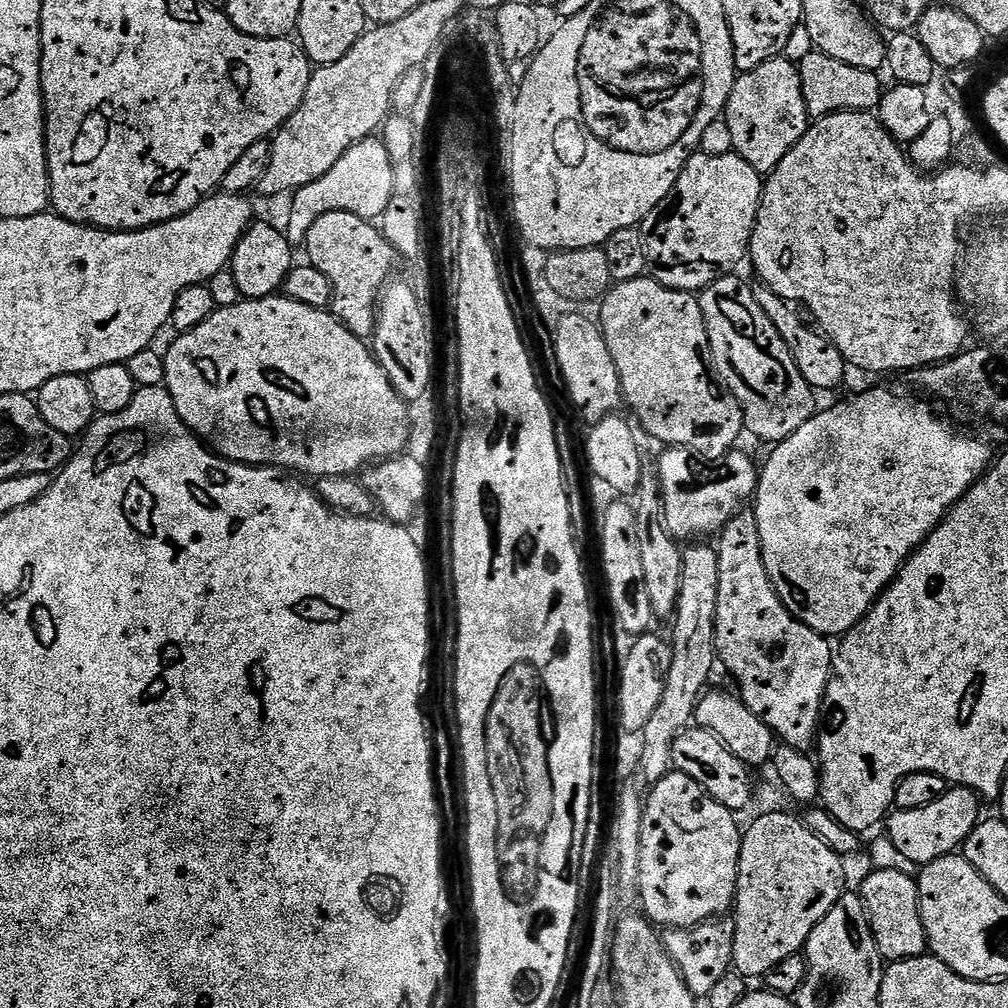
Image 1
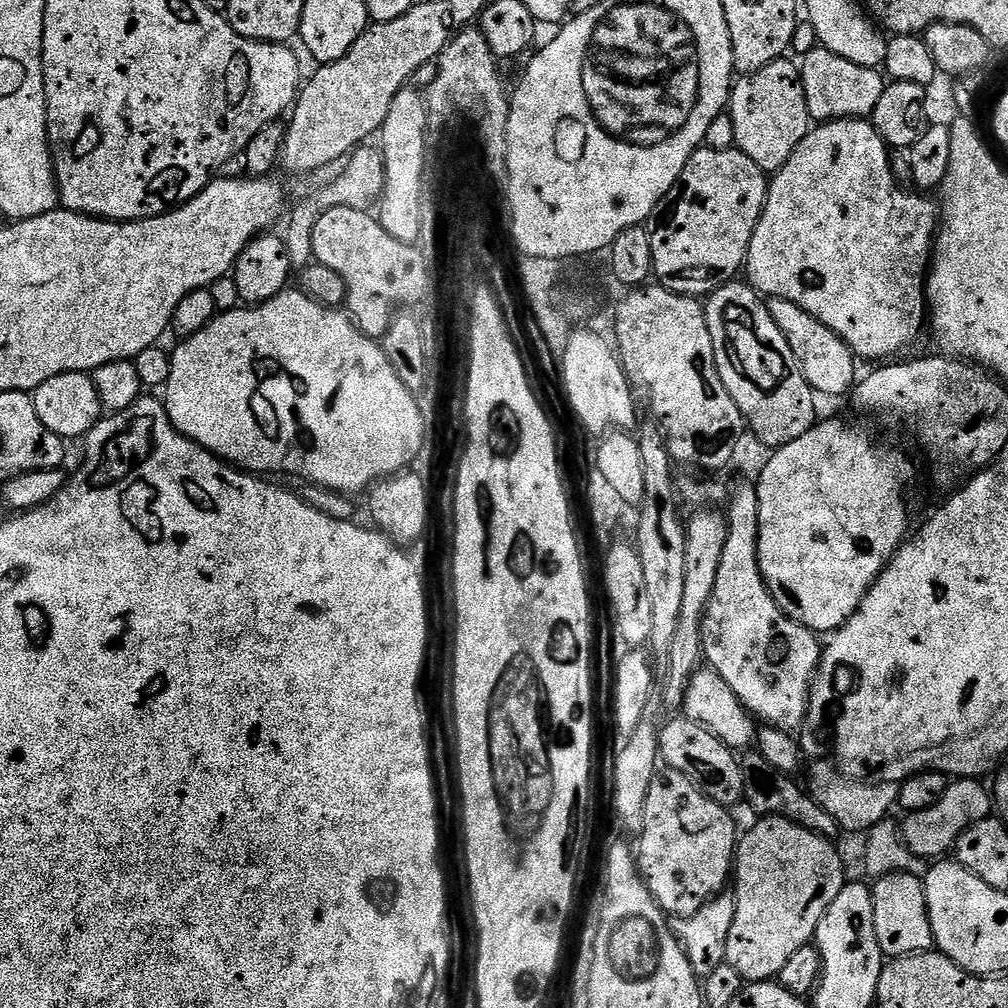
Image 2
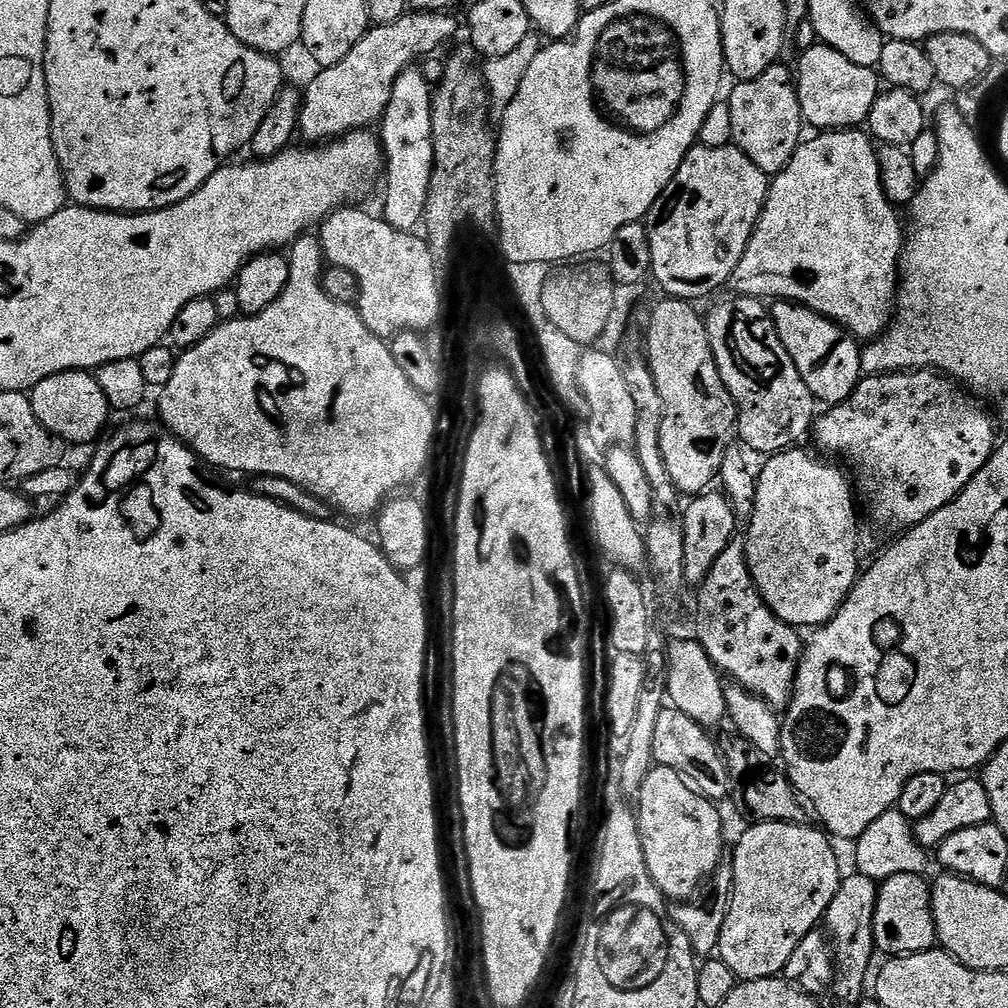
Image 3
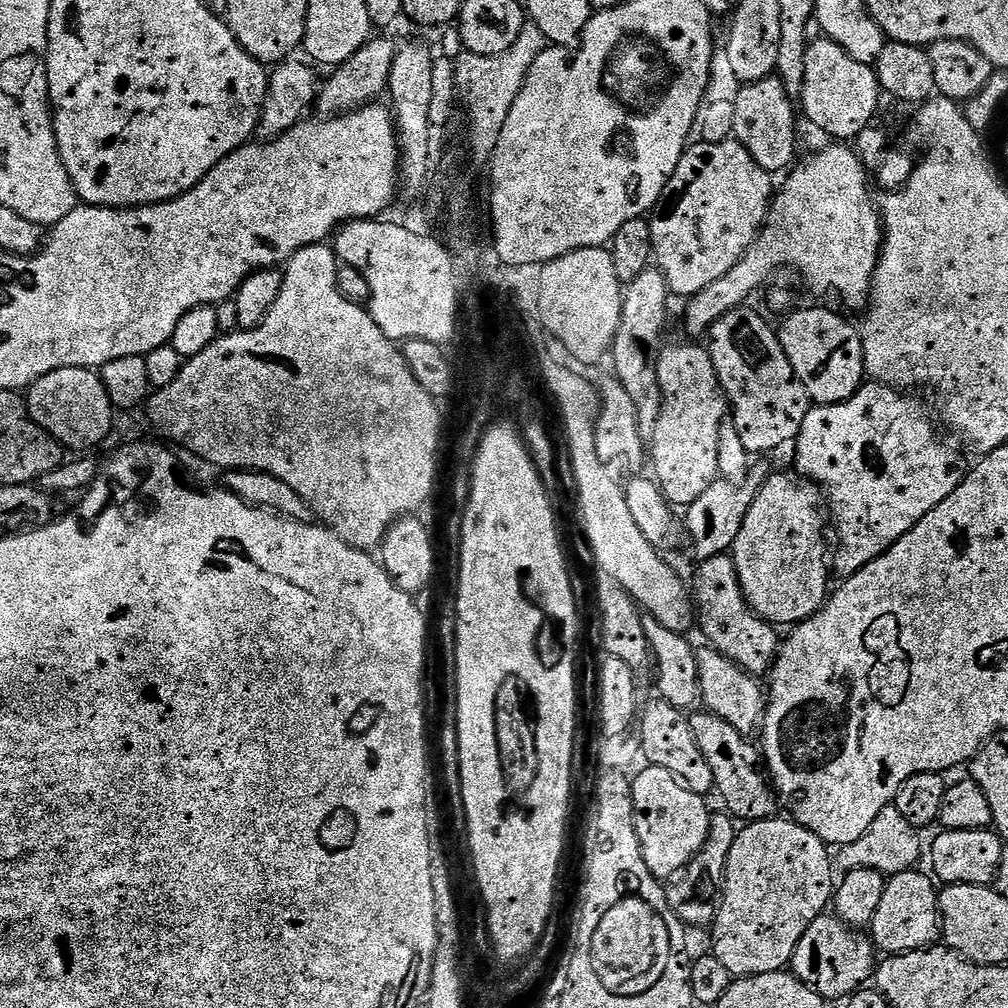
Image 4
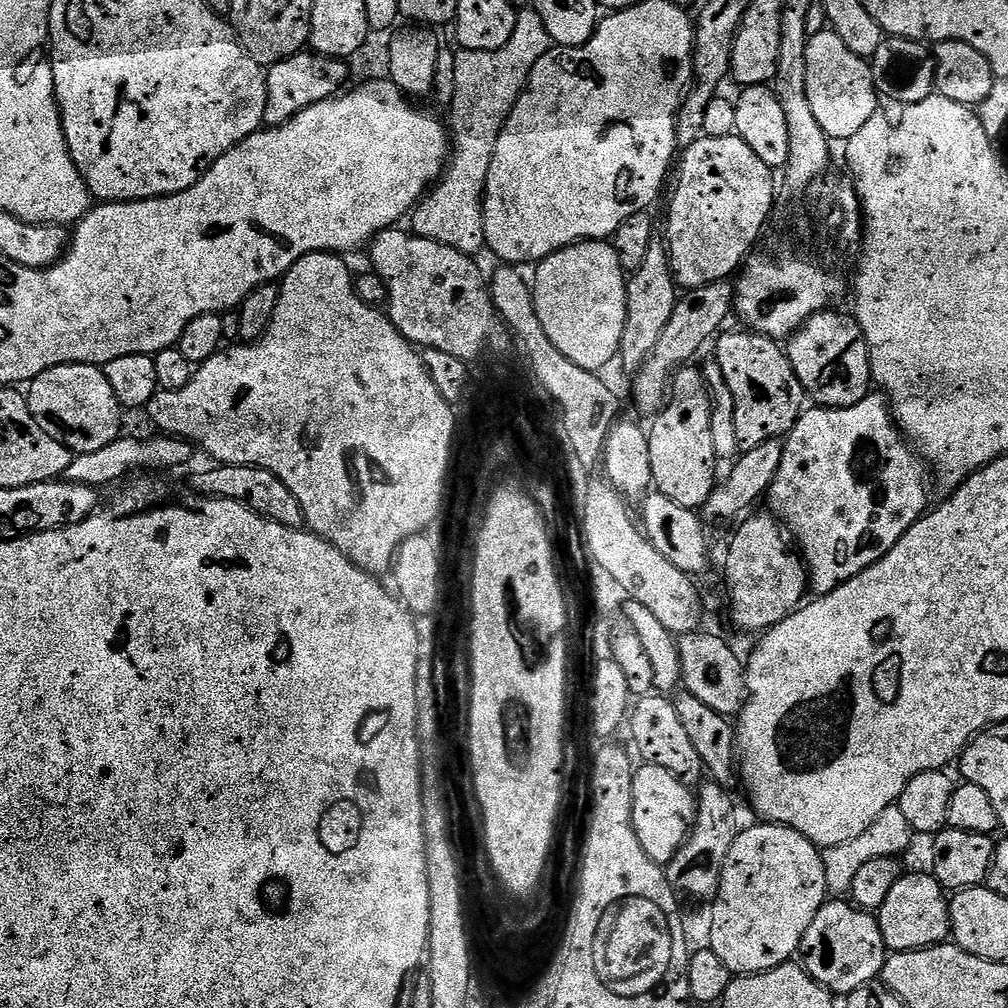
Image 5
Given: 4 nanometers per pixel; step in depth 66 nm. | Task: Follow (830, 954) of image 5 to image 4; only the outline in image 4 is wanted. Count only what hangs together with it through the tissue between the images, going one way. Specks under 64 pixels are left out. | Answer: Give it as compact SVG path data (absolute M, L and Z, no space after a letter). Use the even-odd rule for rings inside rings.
M825 914L810 922L806 934L802 934L802 942L798 942L792 955L790 971L803 984L813 988L825 1002L843 1001L861 991L867 980L869 983L873 979L877 963L877 949L863 931L843 924L835 914Z

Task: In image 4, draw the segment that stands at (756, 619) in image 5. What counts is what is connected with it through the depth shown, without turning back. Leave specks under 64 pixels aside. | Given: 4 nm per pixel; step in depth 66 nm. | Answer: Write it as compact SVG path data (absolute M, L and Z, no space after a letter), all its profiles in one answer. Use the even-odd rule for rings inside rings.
M776 470L768 477L746 510L742 530L730 549L748 605L773 626L795 626L809 620L830 595L830 552L828 556L824 537L826 500L811 480L789 472Z

